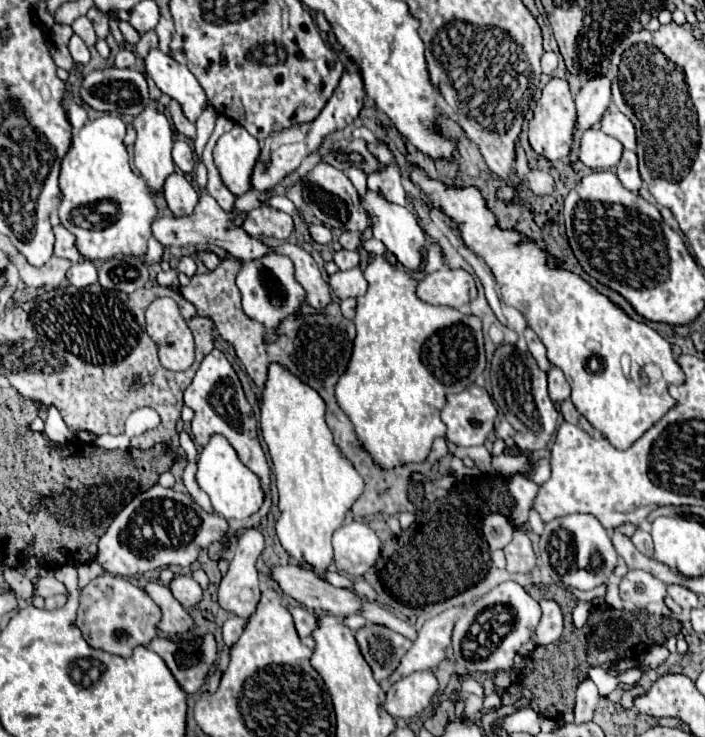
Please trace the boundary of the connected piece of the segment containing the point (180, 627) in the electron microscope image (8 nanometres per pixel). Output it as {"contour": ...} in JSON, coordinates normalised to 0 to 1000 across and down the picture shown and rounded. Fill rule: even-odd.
{"contour":[[[210,790],[204,798],[216,814],[230,825],[230,841],[224,847],[224,855],[230,860],[241,863],[258,863],[275,852],[275,841],[267,833],[267,828],[244,809],[241,798],[224,792],[224,790]]]}

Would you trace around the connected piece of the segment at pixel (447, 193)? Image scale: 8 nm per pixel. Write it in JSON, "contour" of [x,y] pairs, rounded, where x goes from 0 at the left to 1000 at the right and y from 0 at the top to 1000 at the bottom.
{"contour":[[[582,223],[582,239],[584,239],[584,247],[601,263],[604,277],[627,285],[641,301],[647,301],[650,307],[647,315],[655,323],[658,334],[667,336],[692,358],[709,396],[709,407],[718,415],[726,415],[746,429],[749,445],[755,445],[763,453],[763,459],[777,475],[774,480],[777,491],[800,505],[811,526],[811,545],[820,554],[820,559],[828,562],[834,573],[868,600],[868,605],[874,605],[877,611],[894,608],[919,581],[925,581],[950,556],[948,524],[970,521],[973,516],[965,494],[956,486],[950,464],[919,440],[894,431],[862,402],[843,393],[837,383],[803,366],[800,353],[769,339],[757,323],[749,323],[746,318],[738,318],[732,312],[712,312],[706,307],[706,293],[689,280],[689,269],[681,255],[675,252],[650,255],[650,252],[630,250],[624,244],[610,242],[593,223]]]}

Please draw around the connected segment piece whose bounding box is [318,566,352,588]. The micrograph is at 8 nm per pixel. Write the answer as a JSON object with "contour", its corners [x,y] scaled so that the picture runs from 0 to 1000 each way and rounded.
{"contour":[[[471,768],[462,776],[451,779],[451,782],[460,784],[462,790],[468,790],[471,795],[482,795],[482,798],[496,798],[499,795],[499,787],[491,784],[491,782],[485,782],[485,779],[479,779],[479,776],[471,776]]]}

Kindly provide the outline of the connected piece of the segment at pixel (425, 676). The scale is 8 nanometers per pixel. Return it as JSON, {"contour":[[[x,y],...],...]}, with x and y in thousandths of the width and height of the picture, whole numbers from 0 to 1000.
{"contour":[[[587,912],[550,934],[545,963],[559,974],[587,974],[610,955],[618,936],[621,923],[613,912]]]}

